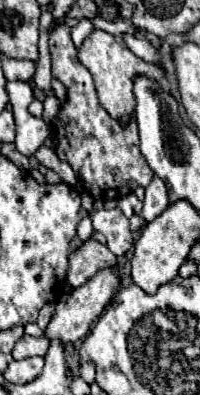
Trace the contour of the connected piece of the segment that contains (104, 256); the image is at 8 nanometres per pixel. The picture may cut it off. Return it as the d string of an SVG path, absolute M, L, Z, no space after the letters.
M94 237L82 241L82 245L70 253L70 267L66 275L66 283L76 289L84 285L92 275L96 275L100 269L116 265L116 255L106 249L106 245L98 243Z

